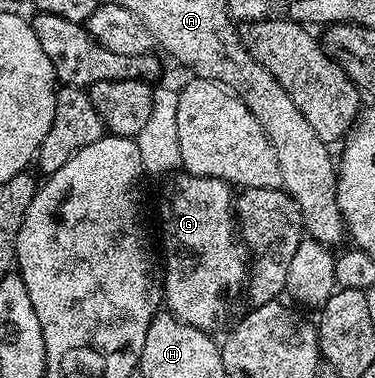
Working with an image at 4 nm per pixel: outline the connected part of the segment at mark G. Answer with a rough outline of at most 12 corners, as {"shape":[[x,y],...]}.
{"shape":[[178,172],[162,194],[164,302],[214,332],[243,289],[236,194]]}

